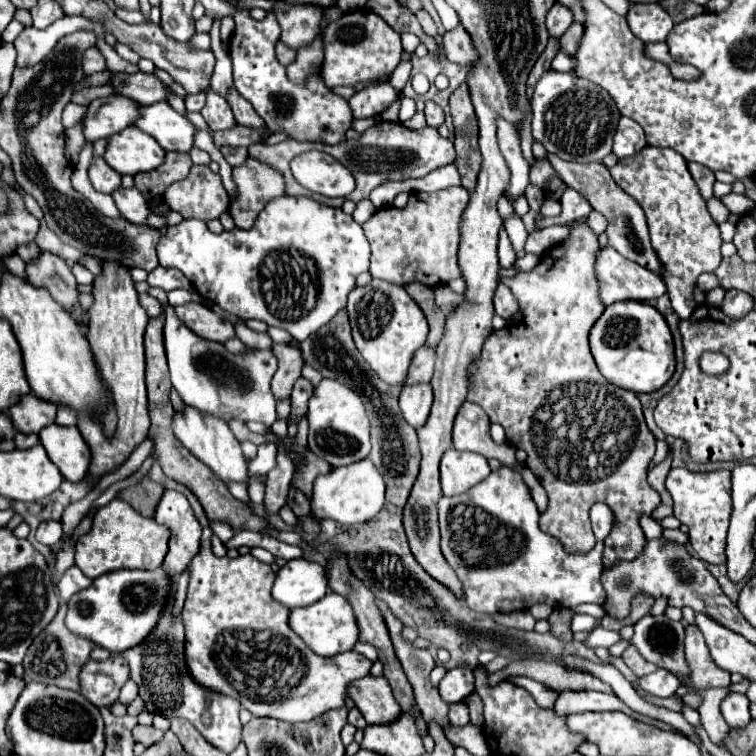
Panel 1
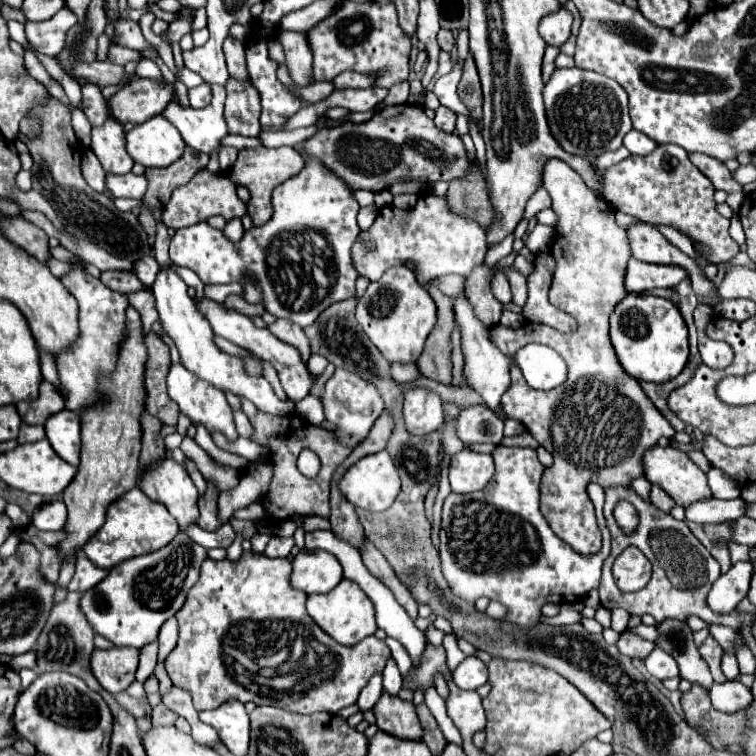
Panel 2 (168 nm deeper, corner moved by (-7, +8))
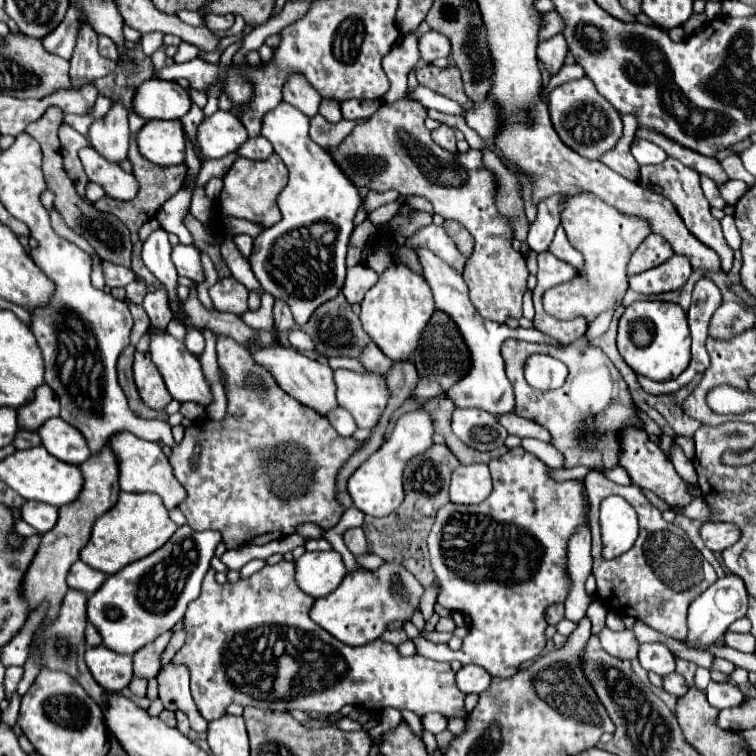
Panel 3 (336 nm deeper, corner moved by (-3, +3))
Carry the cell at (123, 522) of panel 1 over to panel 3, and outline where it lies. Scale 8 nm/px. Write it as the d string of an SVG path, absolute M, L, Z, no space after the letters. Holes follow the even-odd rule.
M119 493L119 501L107 513L103 513L91 531L89 543L81 549L81 561L107 575L115 575L125 565L151 555L163 547L177 531L177 525L169 519L163 501L151 493Z

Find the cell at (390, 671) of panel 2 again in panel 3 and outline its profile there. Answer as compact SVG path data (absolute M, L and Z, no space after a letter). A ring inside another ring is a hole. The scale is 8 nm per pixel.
M387 707L382 712L379 724L368 731L370 737L377 737L395 728L402 719L401 712L397 709Z

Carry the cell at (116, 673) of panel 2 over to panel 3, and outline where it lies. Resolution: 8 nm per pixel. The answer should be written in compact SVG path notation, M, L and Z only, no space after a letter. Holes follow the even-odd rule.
M105 645L87 649L87 667L93 679L107 691L121 691L133 679L133 661L129 655L119 655Z

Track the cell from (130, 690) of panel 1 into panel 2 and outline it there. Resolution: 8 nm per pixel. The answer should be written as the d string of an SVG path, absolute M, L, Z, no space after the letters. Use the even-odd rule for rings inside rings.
M157 642L147 644L147 646L141 648L141 658L139 658L139 668L137 668L135 680L145 682L153 674L155 662L157 662Z

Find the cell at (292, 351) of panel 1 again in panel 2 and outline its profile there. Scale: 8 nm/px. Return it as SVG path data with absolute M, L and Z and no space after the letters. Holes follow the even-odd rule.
M277 320L275 324L269 326L269 330L271 330L271 334L275 334L281 342L289 342L291 346L295 346L295 348L299 350L303 362L309 360L309 356L311 356L311 346L309 346L309 342L307 342L305 332L303 332L299 326L295 326L295 324L289 322L289 320Z

